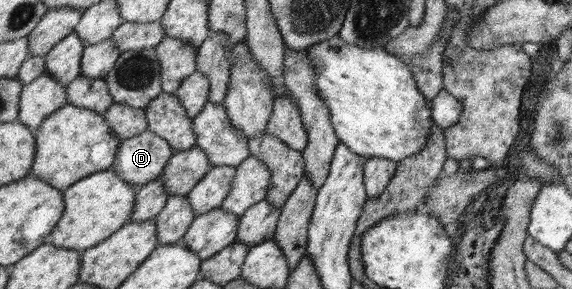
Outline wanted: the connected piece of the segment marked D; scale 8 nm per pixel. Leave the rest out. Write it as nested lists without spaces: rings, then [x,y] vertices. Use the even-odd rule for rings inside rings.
[[[145,130],[121,140],[111,170],[135,187],[157,180],[174,154],[167,140]]]

